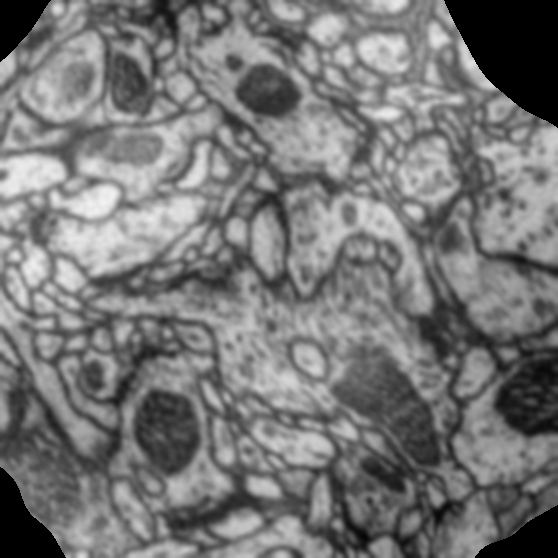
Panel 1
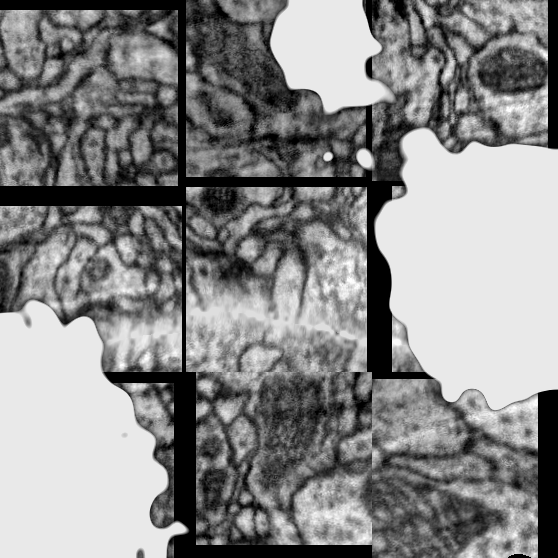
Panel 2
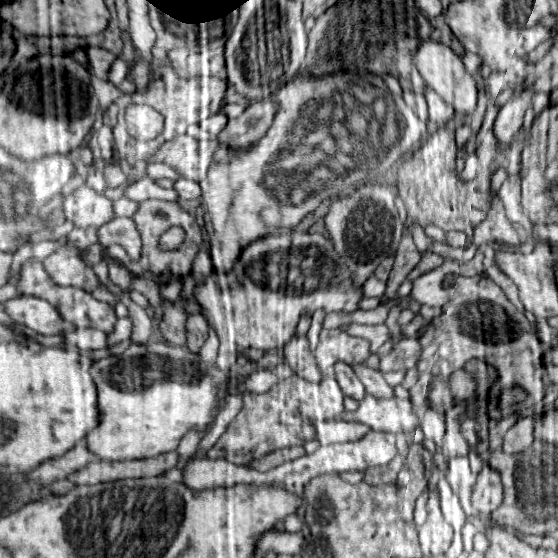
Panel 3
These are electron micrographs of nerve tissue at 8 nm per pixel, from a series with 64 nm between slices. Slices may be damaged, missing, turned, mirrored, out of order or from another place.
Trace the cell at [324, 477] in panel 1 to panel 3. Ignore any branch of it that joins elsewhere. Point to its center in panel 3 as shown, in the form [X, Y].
[462, 480]

